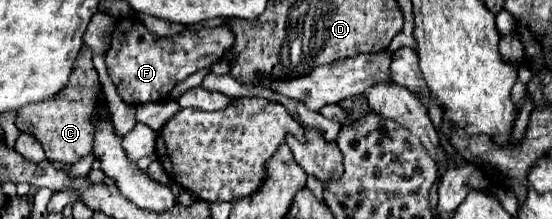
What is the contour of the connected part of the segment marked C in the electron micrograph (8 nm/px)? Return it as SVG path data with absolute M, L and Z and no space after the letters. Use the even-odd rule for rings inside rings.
M84 45L74 61L74 69L72 69L66 89L44 103L36 103L36 105L28 105L20 109L16 125L20 131L34 135L42 143L48 161L62 163L62 165L74 165L84 155L92 153L94 131L96 131L92 115L104 107L104 99L100 99L100 91L102 91L102 85L92 65L92 53Z

